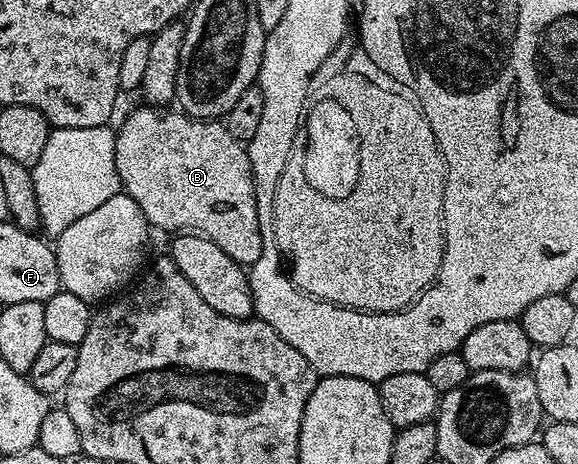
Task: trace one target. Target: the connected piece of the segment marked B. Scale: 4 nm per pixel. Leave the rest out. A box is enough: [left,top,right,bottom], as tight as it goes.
[114,105,262,265]

